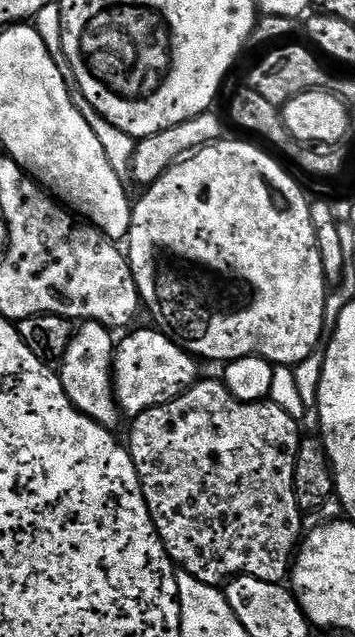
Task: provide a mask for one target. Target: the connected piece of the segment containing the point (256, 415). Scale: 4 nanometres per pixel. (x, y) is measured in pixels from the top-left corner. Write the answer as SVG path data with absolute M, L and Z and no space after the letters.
M205 379L195 381L191 389L187 389L185 393L181 393L166 405L152 407L133 418L131 425L134 426L130 429L130 441L128 440L130 458L138 472L142 494L148 503L148 511L152 515L152 523L156 527L158 538L164 543L167 555L179 570L187 572L204 584L217 587L229 581L231 577L255 577L264 579L264 583L282 583L287 580L292 568L292 558L300 545L298 532L301 531L302 520L304 520L296 503L294 490L294 464L298 458L300 444L298 424L295 418L285 413L276 404L244 405L241 401L235 400L221 380L205 381Z

